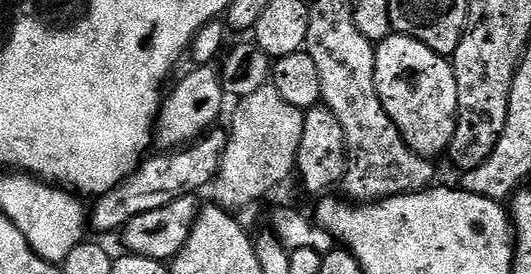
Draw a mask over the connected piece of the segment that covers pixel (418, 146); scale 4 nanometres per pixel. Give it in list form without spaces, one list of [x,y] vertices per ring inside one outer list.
[[[392,34],[378,41],[375,50],[377,94],[401,138],[418,156],[443,156],[451,145],[457,122],[457,82],[451,61],[438,56],[429,46],[408,36]]]

